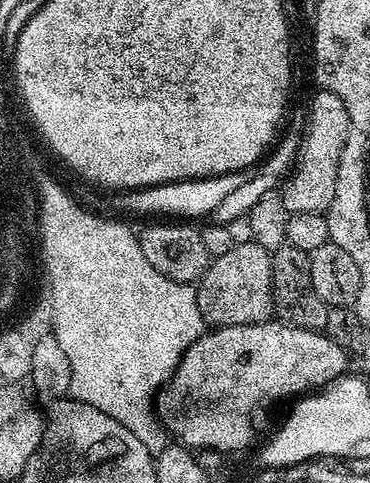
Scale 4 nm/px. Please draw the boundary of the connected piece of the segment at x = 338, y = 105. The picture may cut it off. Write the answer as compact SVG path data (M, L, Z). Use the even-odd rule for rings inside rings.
M320 90L317 93L308 108L308 125L303 125L300 149L294 167L283 181L285 184L282 203L284 211L289 214L324 212L327 209L328 201L332 199L332 187L336 184L336 171L340 165L344 143L348 137L348 115L342 98L338 98L338 94L333 92Z

